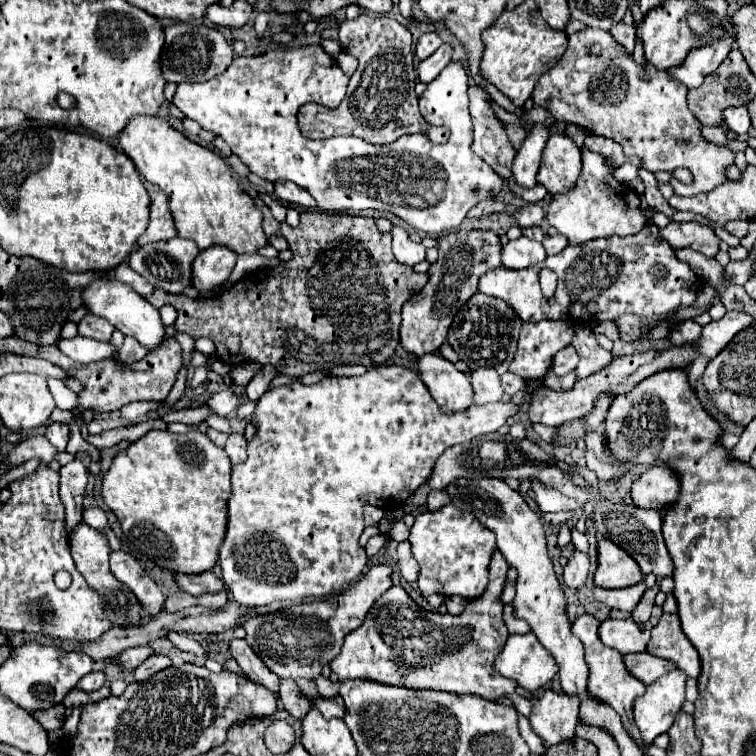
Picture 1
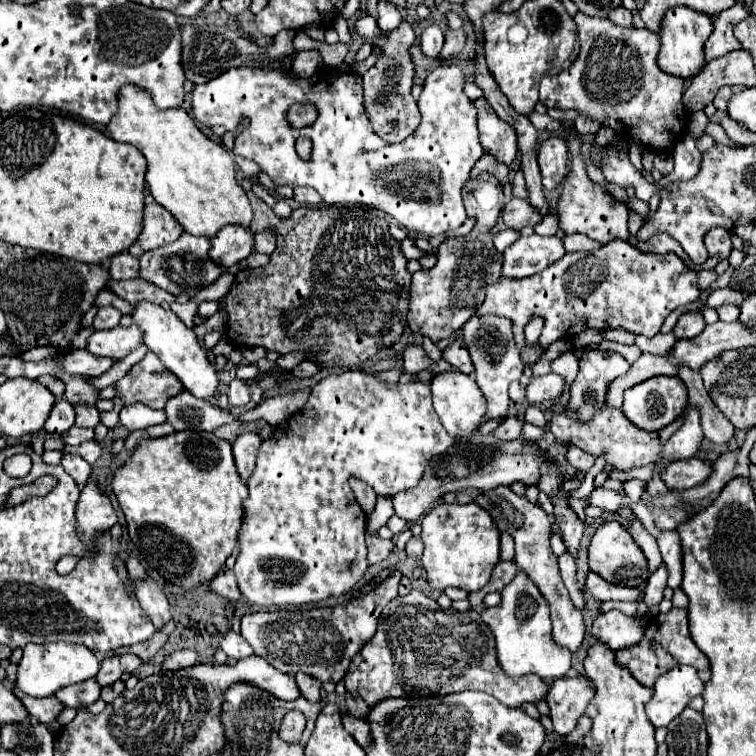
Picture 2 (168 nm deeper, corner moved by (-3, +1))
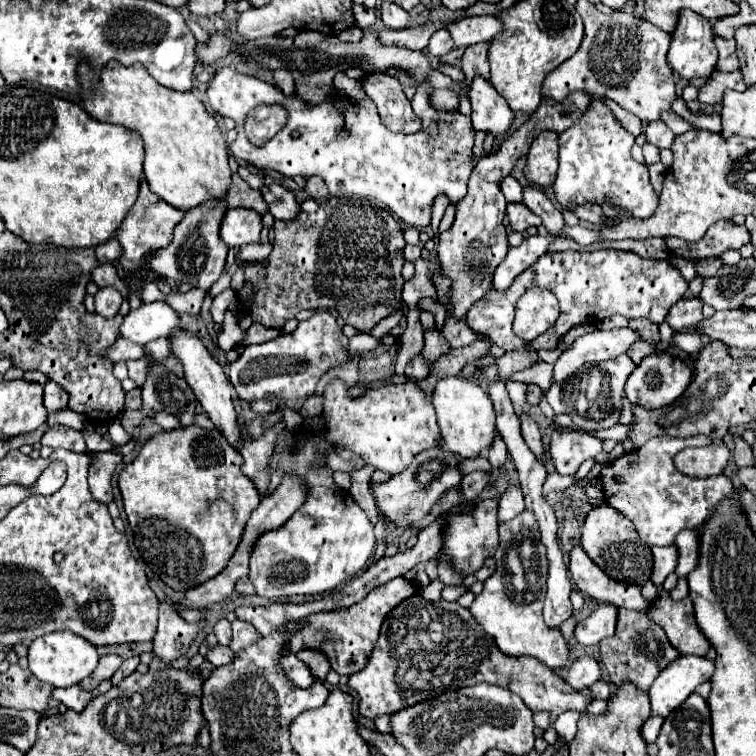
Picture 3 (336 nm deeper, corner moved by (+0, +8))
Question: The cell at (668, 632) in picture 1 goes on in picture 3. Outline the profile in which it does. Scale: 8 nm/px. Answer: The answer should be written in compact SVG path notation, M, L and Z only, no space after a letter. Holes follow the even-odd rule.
M657 598L651 602L647 612L649 618L667 632L669 642L681 654L707 654L711 644L697 626L693 602L689 598L683 598L679 602L673 598Z

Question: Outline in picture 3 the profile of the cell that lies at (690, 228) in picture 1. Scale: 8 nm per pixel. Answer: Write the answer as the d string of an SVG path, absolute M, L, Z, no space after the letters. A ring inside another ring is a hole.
M719 220L715 222L703 240L695 244L687 244L687 240L679 238L665 238L665 244L671 254L687 258L691 262L711 258L711 256L721 256L725 250L739 250L741 246L749 244L751 236L745 226L737 226L731 220Z

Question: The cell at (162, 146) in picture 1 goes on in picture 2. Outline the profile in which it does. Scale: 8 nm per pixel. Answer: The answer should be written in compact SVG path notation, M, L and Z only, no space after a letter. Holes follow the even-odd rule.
M126 85L120 89L118 99L120 109L110 121L108 131L112 139L130 143L142 151L148 161L146 183L152 197L174 215L184 231L212 239L226 225L250 227L250 199L236 181L236 163L228 149L202 135L182 107L166 111L156 109L148 91Z

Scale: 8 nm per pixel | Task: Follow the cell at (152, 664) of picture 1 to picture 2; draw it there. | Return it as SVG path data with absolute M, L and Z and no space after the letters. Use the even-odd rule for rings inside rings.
M180 649L180 651L174 651L172 655L166 657L164 661L164 669L182 669L182 667L188 667L188 665L194 665L198 661L198 655L190 649Z

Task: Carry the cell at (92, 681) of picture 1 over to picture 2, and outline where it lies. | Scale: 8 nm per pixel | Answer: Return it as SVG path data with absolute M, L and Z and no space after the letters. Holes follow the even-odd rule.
M88 679L86 683L76 683L74 687L64 687L56 693L58 701L62 701L66 707L86 707L100 699L100 687L96 679Z

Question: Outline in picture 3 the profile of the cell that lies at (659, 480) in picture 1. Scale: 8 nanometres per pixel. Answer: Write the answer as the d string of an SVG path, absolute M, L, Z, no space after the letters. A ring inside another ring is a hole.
M709 444L705 448L685 448L675 456L675 466L693 478L707 478L723 474L731 456L725 445Z

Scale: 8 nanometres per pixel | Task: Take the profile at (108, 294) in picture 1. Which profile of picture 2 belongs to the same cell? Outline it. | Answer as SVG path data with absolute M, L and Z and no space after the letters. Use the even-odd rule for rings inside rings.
M138 301L138 303L132 303L130 317L136 327L142 327L146 347L152 353L156 353L158 359L164 363L164 367L182 381L186 391L190 391L194 397L200 397L200 399L208 399L218 393L216 389L218 375L206 357L206 349L196 339L194 331L188 329L170 309L164 309L152 301Z

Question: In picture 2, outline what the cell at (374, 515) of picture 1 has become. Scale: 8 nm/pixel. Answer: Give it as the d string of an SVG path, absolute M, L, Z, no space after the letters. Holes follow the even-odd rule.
M350 479L350 485L352 485L352 491L354 491L354 495L356 495L362 511L366 515L370 515L374 511L374 505L376 505L376 497L378 495L374 493L374 489L370 485L366 485L366 483L358 481L358 479Z

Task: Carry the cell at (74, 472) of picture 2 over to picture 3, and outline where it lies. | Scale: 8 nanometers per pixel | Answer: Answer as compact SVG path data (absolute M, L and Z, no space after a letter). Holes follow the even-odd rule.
M63 424L47 428L43 438L41 438L41 444L43 446L63 446L63 448L73 450L73 452L85 452L83 434L79 430L63 426Z

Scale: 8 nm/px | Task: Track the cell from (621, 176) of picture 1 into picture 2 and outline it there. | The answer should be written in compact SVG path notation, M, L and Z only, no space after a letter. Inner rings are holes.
M612 145L606 147L606 155L604 155L604 167L602 173L606 177L606 181L616 183L620 187L628 187L632 185L636 189L636 197L642 201L648 201L652 197L654 191L654 183L648 183L644 179L644 175L640 175L634 165L630 163L630 159L626 155L622 155L618 149L614 149Z

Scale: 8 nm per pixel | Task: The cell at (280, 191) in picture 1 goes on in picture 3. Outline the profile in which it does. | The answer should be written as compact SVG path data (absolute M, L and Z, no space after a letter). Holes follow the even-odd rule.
M311 176L307 178L307 188L305 188L307 196L311 196L317 202L323 202L327 198L327 186L323 184L323 180L319 176Z

